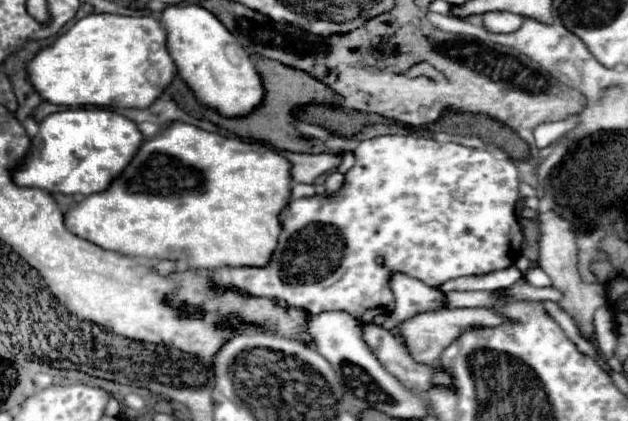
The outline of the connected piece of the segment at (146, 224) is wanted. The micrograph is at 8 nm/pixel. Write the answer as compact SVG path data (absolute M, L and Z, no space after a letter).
M171 123L165 127L163 133L157 137L151 137L143 143L139 153L133 157L129 167L111 183L111 187L105 193L93 193L85 197L75 209L69 209L65 213L65 225L69 231L75 235L103 247L109 251L117 251L129 257L143 257L143 259L173 259L179 263L185 263L191 269L205 269L205 271L215 271L221 267L265 267L271 261L273 251L277 249L277 239L281 233L281 211L289 205L291 199L291 161L287 161L281 153L277 153L273 147L263 145L263 143L253 143L253 141L243 141L243 139L229 139L219 133L209 133L203 131L195 125L187 123Z

